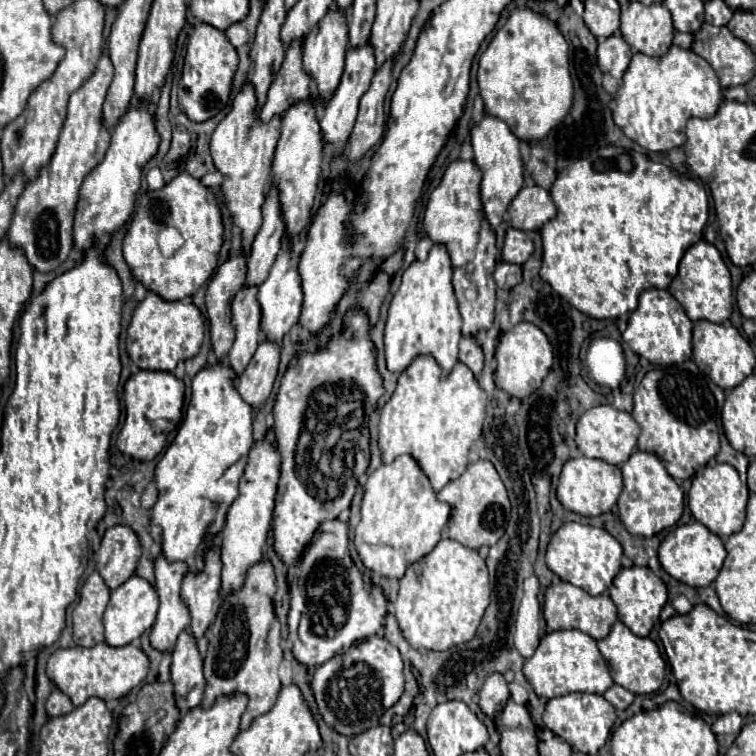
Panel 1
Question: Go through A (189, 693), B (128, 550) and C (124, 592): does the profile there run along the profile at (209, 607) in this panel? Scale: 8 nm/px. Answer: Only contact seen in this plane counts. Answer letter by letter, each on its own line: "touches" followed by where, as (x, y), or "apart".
A: touches (191, 636)
B: apart
C: apart

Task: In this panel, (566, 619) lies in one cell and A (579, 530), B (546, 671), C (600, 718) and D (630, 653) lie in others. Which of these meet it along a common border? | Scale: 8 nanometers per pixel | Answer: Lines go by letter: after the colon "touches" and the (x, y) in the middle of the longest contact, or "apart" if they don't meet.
A: touches (581, 588)
B: touches (577, 630)
C: apart
D: touches (609, 631)

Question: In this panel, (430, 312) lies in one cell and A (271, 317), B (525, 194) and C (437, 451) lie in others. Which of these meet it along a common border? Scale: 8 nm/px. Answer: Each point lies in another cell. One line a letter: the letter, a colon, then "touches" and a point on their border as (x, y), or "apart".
A: apart
B: apart
C: touches (435, 362)

